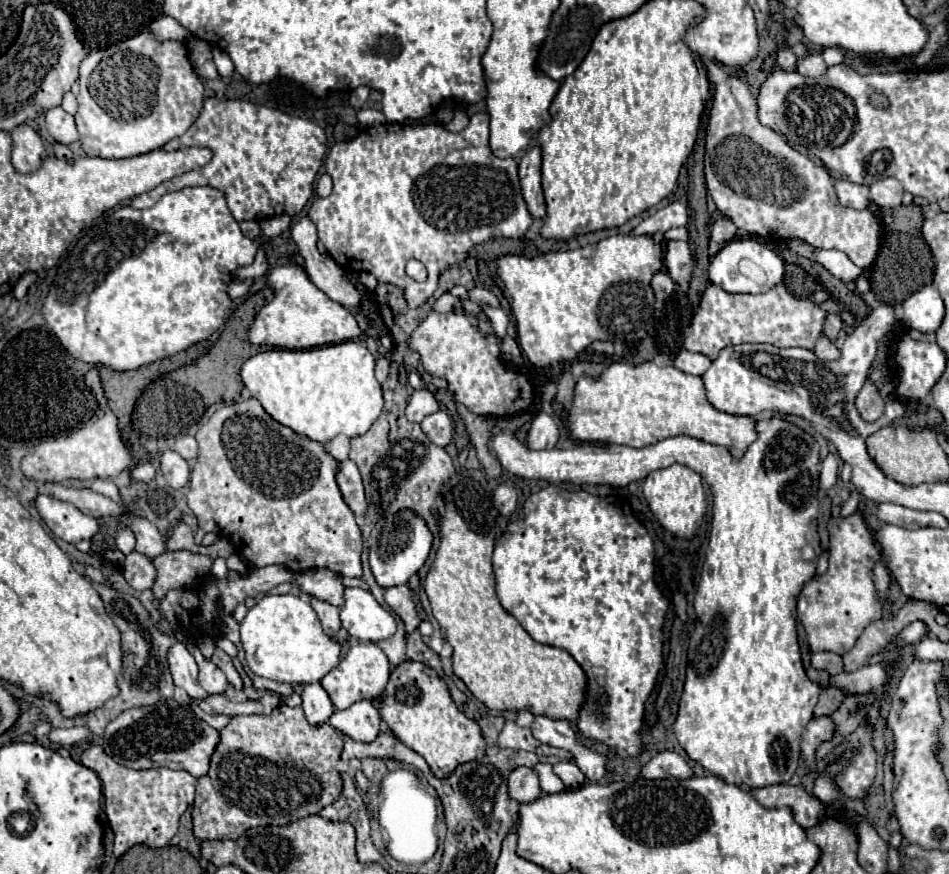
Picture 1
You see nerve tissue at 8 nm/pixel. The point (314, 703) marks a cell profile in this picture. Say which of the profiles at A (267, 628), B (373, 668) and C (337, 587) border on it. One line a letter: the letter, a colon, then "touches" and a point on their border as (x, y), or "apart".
A: touches (312, 683)
B: touches (327, 695)
C: apart

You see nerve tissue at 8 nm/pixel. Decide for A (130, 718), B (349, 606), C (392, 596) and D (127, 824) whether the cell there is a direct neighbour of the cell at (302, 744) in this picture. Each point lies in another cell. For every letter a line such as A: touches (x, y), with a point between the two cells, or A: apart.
A: touches (211, 756)
B: apart
C: apart
D: touches (194, 794)

